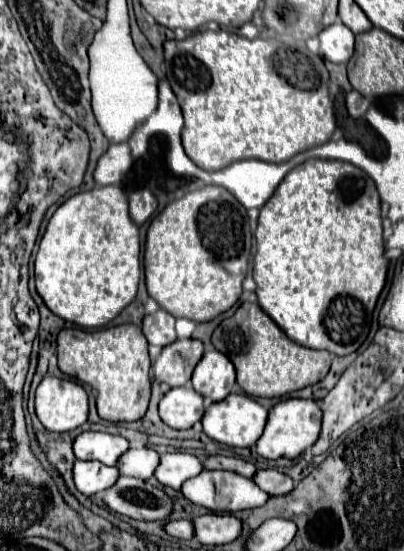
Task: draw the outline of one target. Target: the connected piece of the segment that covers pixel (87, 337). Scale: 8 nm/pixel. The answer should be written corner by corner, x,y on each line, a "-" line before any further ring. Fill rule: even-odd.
120,324
104,330
66,328
58,334
58,366
64,374
92,386
98,416
108,422
140,420
150,400
148,342
136,324

